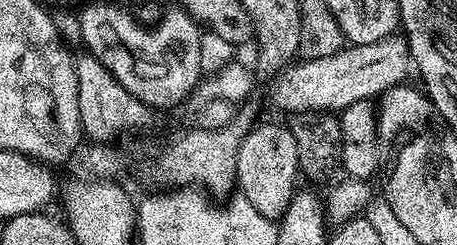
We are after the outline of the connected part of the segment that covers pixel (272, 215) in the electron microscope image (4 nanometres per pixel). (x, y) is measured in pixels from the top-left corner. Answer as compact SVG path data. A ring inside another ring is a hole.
M267 122L264 126L253 126L240 137L235 148L233 178L235 174L235 182L239 185L238 193L241 197L261 216L275 220L286 209L287 200L296 185L295 178L297 179L299 174L297 146L286 125L274 126L273 123Z

